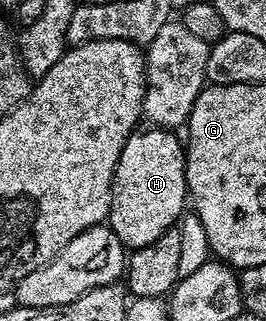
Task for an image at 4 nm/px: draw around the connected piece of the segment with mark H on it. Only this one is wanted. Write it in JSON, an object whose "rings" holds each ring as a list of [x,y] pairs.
{"rings":[[[145,127],[133,132],[132,137],[122,146],[122,154],[118,158],[118,166],[112,179],[112,208],[108,211],[107,223],[112,233],[120,239],[125,249],[135,250],[142,246],[150,246],[154,238],[162,235],[166,229],[173,227],[181,219],[189,199],[188,183],[184,177],[186,148],[175,131],[163,128]]]}

